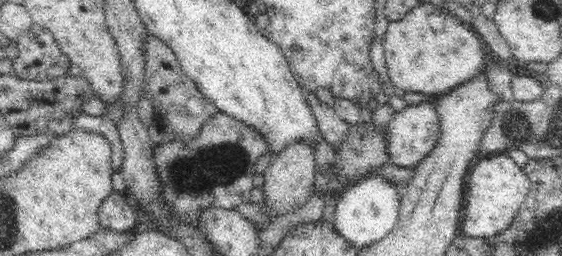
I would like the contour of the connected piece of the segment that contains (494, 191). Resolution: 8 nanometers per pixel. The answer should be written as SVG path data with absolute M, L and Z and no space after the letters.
M505 152L499 153L497 156L490 154L478 157L467 174L465 182L465 204L463 206L461 223L459 224L460 231L469 238L490 237L503 232L517 216L521 204L524 203L529 192L530 180L528 176L523 172L522 167L517 166L515 161Z

